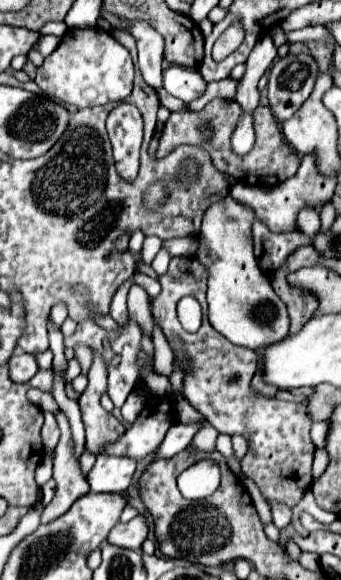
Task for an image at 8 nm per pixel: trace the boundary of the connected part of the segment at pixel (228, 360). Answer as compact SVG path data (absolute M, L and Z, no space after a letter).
M173 257L167 273L159 277L161 293L151 303L153 319L173 349L175 365L183 371L183 397L213 427L217 427L217 431L221 425L221 429L235 429L235 433L243 435L249 443L249 451L241 461L243 473L259 485L267 501L275 499L293 507L311 485L311 461L315 445L309 437L311 421L307 419L307 409L303 403L281 401L277 397L255 393L251 389L251 379L257 369L255 351L229 343L209 325L207 317L203 317L203 325L197 333L187 333L181 327L175 311L181 297L193 295L201 303L203 313L207 311L207 277L209 273L199 259Z

